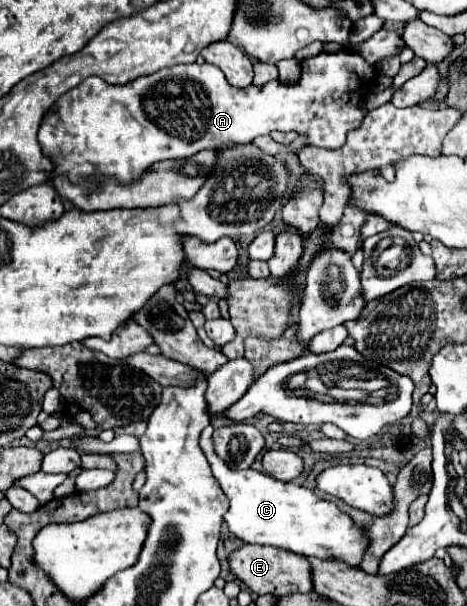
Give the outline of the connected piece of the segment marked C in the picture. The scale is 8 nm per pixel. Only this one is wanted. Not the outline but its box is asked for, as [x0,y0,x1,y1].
[200,426,368,566]

